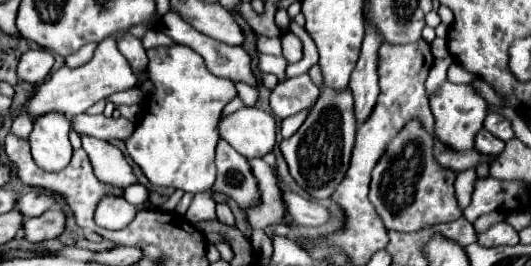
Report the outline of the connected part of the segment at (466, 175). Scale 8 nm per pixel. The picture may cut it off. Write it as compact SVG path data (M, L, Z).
M475 168L457 174L457 180L455 180L455 196L457 196L457 202L459 202L459 208L461 210L465 210L469 206L469 202L471 202L471 192L473 192L475 178L477 178Z

